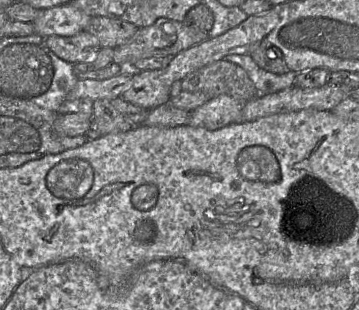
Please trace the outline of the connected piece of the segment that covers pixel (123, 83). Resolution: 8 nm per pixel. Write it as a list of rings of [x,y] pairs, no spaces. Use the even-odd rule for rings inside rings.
[[[126,70],[105,80],[79,80],[67,96],[67,101],[89,98],[114,100],[121,96],[132,84],[133,70]]]

